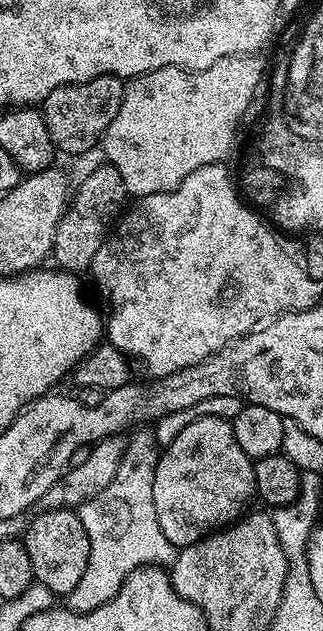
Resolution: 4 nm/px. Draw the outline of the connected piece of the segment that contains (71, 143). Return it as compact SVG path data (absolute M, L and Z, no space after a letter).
M100 75L88 83L65 85L47 95L46 100L41 102L40 112L46 120L55 150L59 154L86 153L93 145L95 148L101 142L108 123L116 119L125 90L123 78Z

